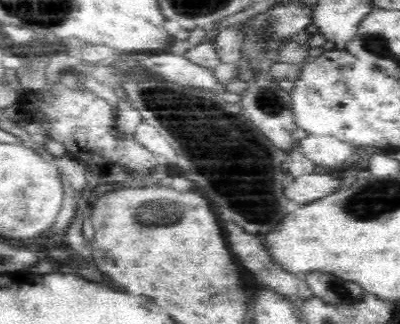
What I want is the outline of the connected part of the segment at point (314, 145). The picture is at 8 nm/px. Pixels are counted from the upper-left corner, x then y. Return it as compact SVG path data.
M312 133L304 141L299 141L299 147L308 159L314 161L318 166L333 170L343 166L357 150L350 143Z

